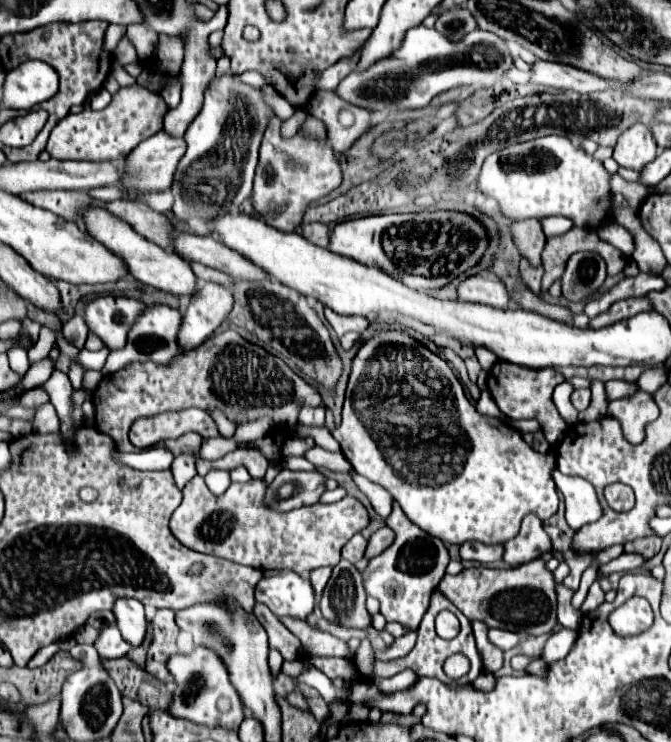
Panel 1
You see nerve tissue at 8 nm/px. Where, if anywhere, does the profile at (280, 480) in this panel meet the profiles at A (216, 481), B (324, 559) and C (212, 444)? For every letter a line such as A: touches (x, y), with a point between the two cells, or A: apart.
A: apart
B: touches (283, 511)
C: apart

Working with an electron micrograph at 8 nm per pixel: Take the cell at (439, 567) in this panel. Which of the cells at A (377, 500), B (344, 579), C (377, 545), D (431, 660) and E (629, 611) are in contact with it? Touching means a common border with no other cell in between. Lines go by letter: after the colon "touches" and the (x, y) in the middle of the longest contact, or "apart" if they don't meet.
A: touches (391, 509)
B: touches (362, 585)
C: touches (388, 546)
D: touches (427, 609)
E: apart

